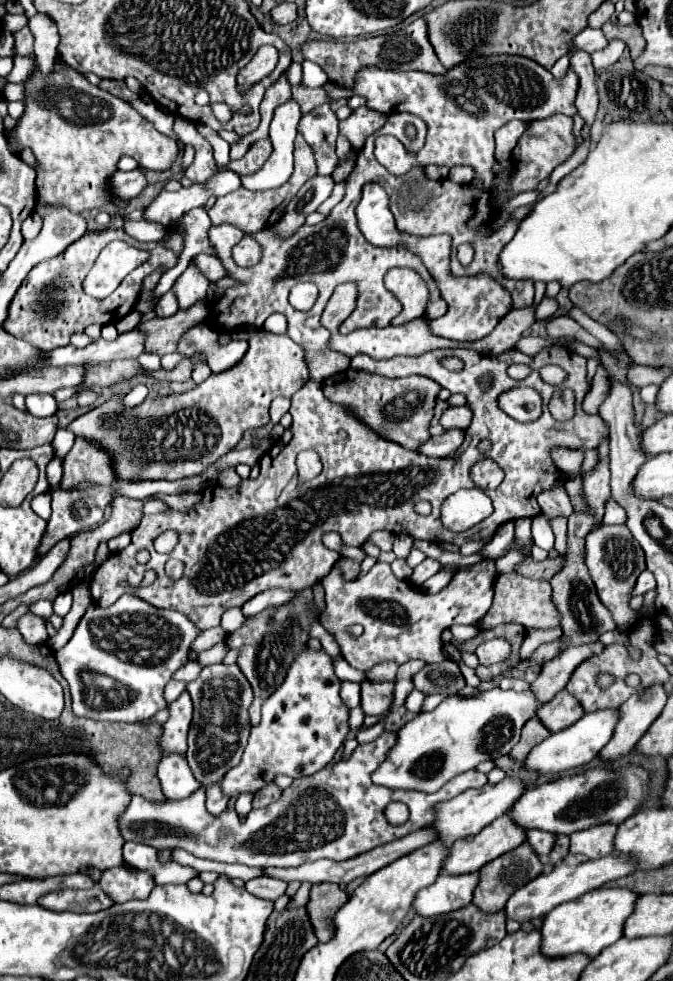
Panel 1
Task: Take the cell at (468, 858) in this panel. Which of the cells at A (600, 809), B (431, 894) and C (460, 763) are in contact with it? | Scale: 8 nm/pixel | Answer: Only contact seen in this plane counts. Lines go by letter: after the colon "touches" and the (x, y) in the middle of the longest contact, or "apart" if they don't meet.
A: touches (515, 823)
B: touches (458, 875)
C: apart

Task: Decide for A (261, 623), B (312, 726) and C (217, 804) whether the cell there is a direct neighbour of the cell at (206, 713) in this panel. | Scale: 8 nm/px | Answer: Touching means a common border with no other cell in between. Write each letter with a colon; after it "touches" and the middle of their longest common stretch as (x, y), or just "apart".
A: touches (252, 692)
B: touches (241, 756)
C: touches (212, 783)

